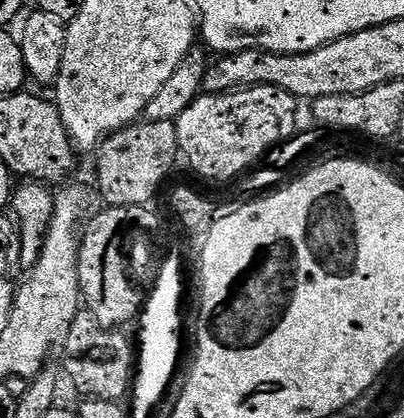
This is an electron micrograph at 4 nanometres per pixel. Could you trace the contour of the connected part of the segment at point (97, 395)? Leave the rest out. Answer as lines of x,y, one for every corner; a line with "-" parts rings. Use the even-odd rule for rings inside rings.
80,309
66,333
63,347
64,367
81,396
103,401
120,401
125,393
127,396
134,375
133,346
131,349
122,334
104,331
96,314
-
100,349
104,356
95,358
91,355

